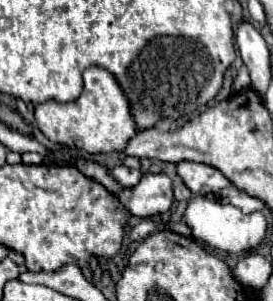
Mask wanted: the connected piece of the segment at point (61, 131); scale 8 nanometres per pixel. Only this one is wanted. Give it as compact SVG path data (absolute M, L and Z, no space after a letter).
M88 67L84 71L84 91L74 103L56 103L46 101L36 105L34 111L36 127L54 143L68 145L72 149L80 149L84 153L110 153L124 151L126 143L136 135L134 119L130 117L128 101L114 81L112 73L100 67Z

